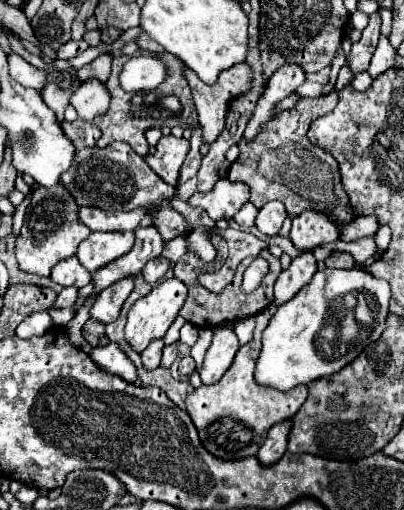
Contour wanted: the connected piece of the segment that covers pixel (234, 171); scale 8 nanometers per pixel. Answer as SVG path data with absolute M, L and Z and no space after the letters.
M330 92L328 96L320 98L302 98L302 102L298 102L294 108L274 116L262 128L262 134L258 134L258 138L250 142L240 140L240 156L228 170L228 178L246 182L252 192L250 202L258 208L262 208L270 200L280 200L286 206L290 218L312 208L332 214L338 226L352 220L354 214L350 210L348 196L340 184L338 162L332 158L332 154L310 144L306 138L310 122L332 112L336 104L338 94Z

